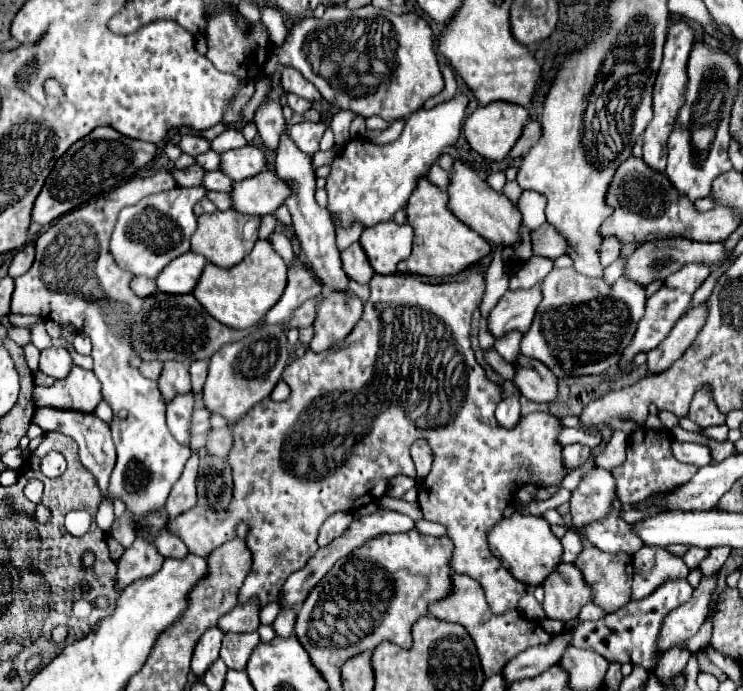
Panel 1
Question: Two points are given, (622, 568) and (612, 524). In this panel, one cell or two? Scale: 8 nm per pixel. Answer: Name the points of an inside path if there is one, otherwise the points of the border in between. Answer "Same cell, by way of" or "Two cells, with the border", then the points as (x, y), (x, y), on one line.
Two cells, with the border (581, 533), (588, 542), (591, 542), (602, 552), (612, 554), (625, 552), (631, 555)

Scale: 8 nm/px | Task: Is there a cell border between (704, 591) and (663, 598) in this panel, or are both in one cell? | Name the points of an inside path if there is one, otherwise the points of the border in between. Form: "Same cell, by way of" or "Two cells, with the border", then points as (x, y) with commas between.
Two cells, with the border (658, 653), (657, 637), (659, 636), (664, 618), (674, 608), (679, 608), (682, 604), (688, 603), (688, 600), (692, 597), (693, 588)

